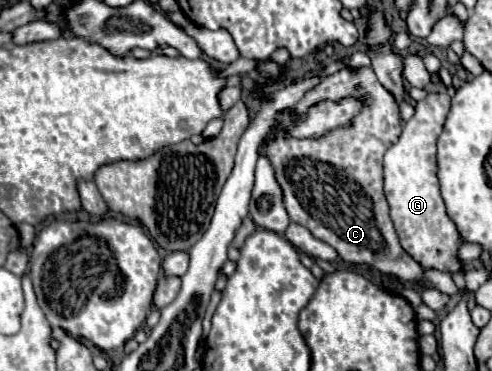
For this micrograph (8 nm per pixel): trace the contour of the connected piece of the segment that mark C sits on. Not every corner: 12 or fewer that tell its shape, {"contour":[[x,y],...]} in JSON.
{"contour":[[371,68],[327,76],[291,108],[363,102],[321,138],[273,128],[261,154],[285,210],[345,262],[405,280],[383,194],[399,104]]}

